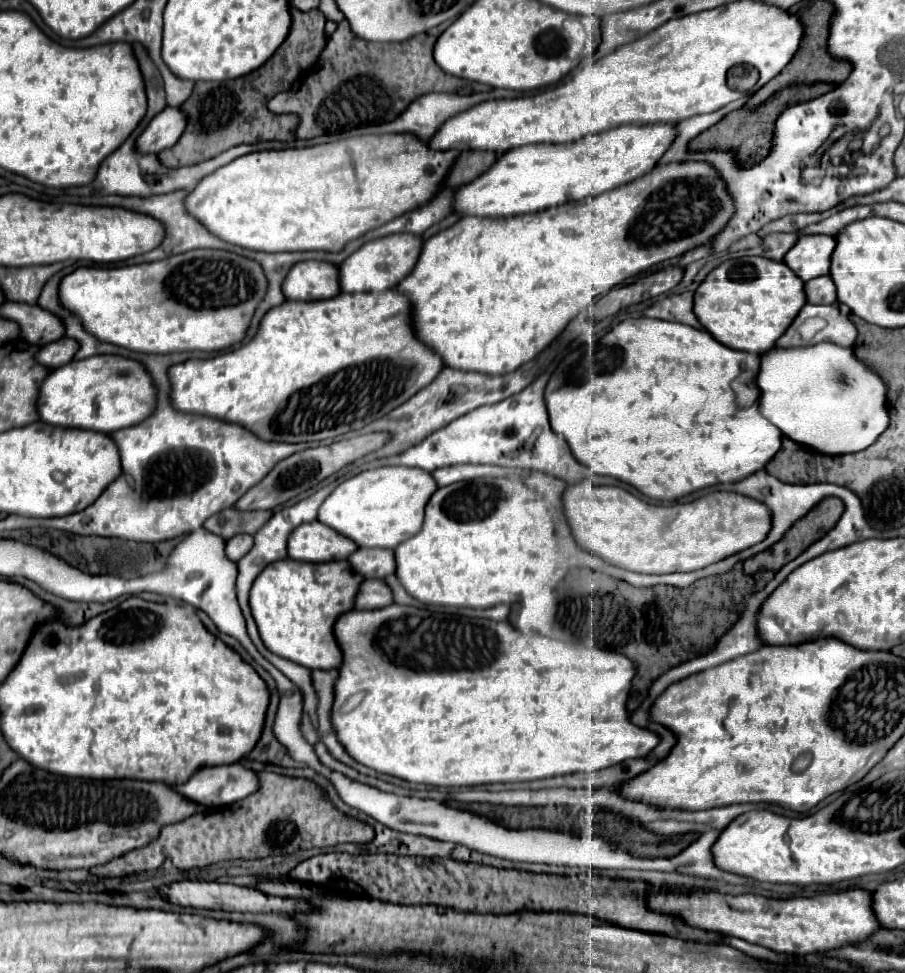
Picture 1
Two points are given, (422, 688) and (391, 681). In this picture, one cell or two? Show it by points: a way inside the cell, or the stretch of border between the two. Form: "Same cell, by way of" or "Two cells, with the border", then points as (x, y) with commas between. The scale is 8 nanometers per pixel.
Same cell, by way of (403, 687)

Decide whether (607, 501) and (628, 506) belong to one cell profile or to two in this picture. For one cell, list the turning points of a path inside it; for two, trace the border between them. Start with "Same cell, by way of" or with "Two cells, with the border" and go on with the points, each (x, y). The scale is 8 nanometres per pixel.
Same cell, by way of (617, 504)

